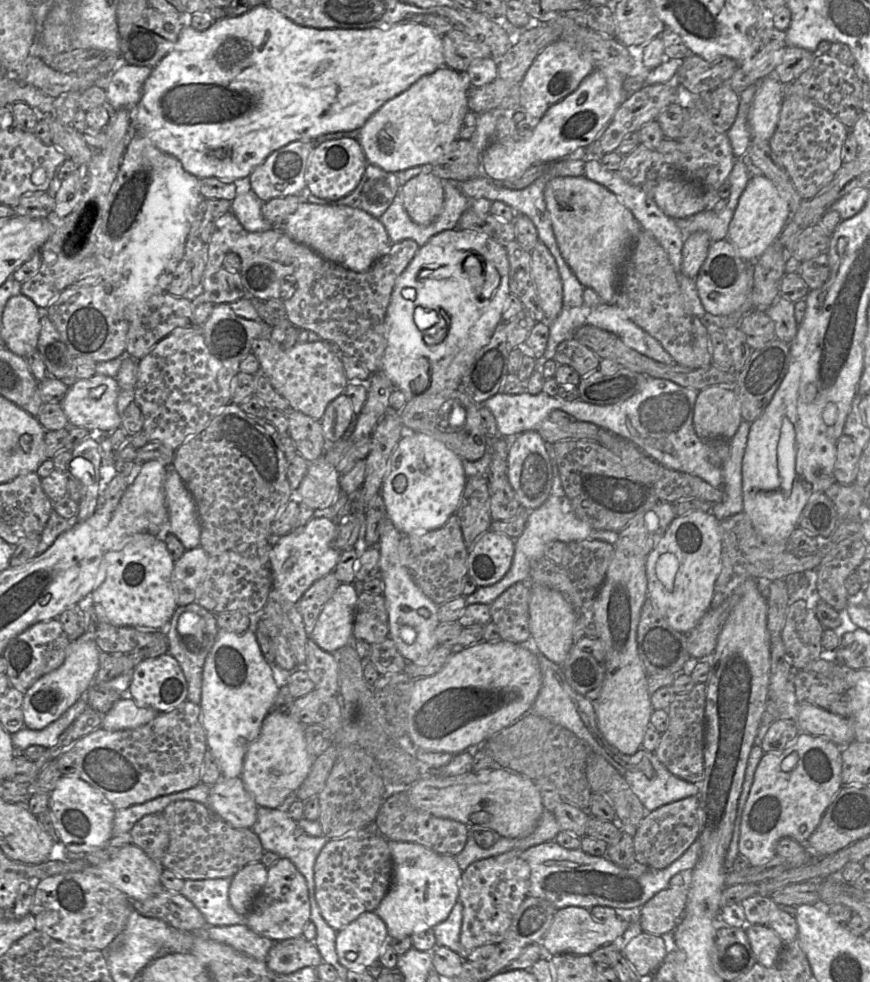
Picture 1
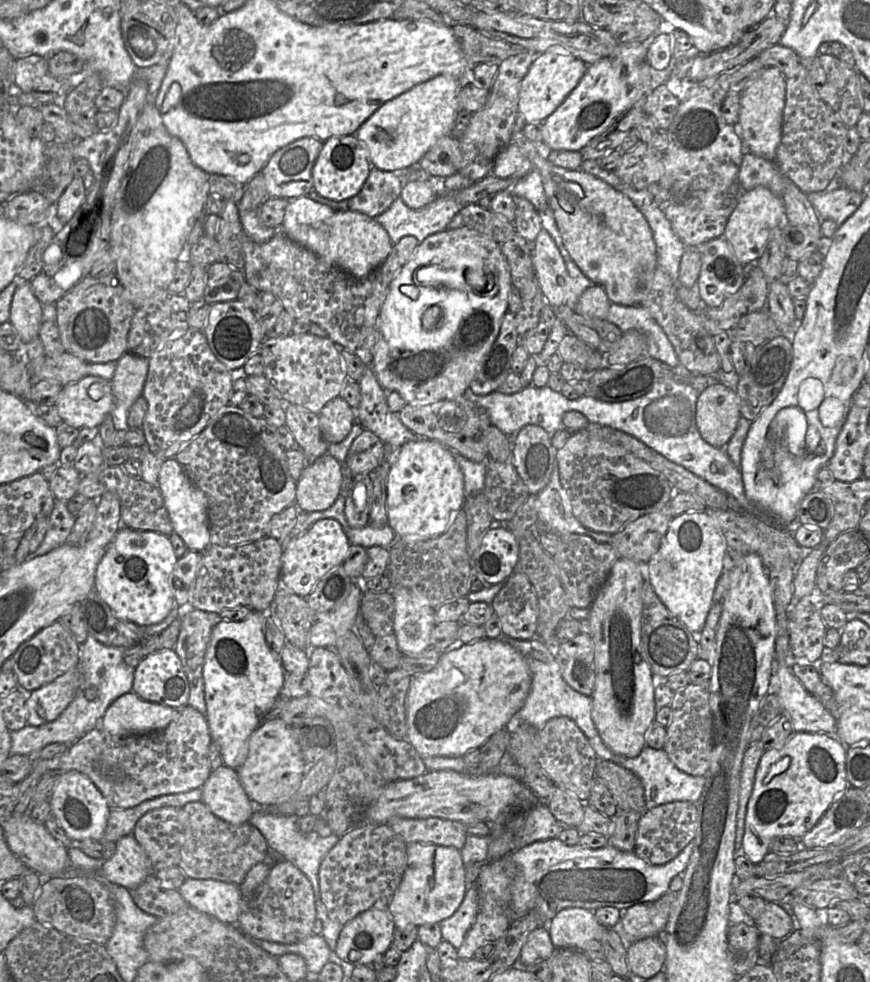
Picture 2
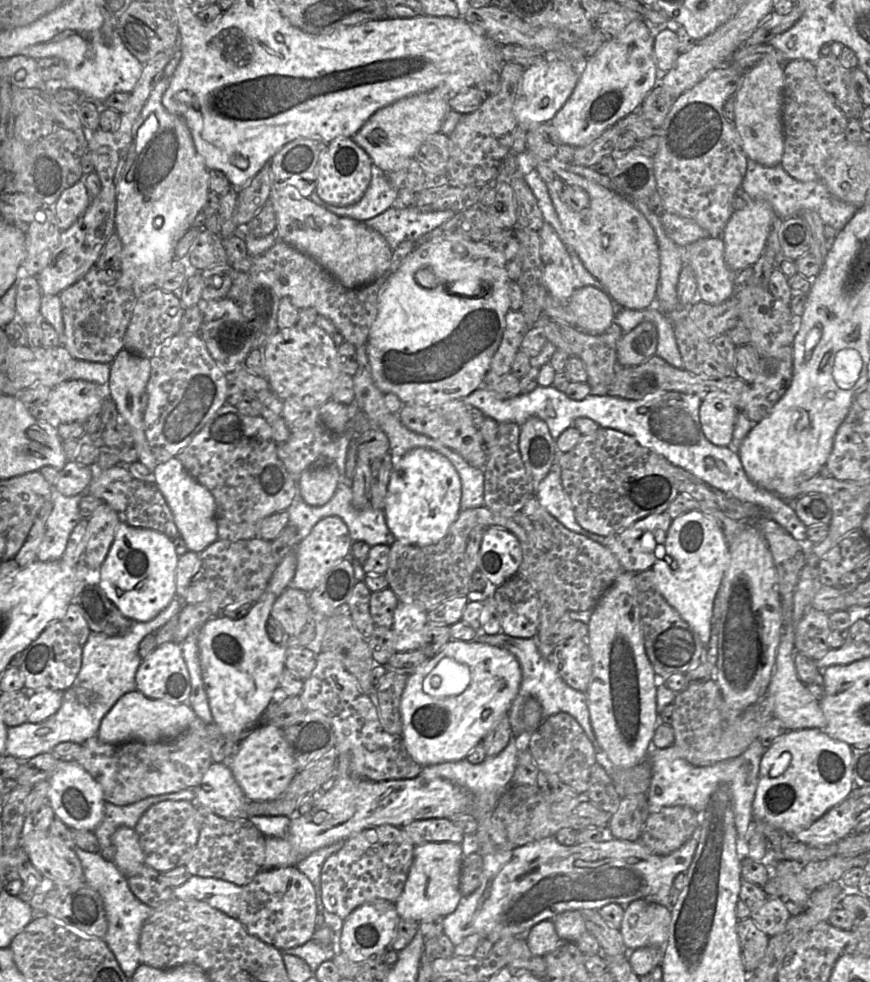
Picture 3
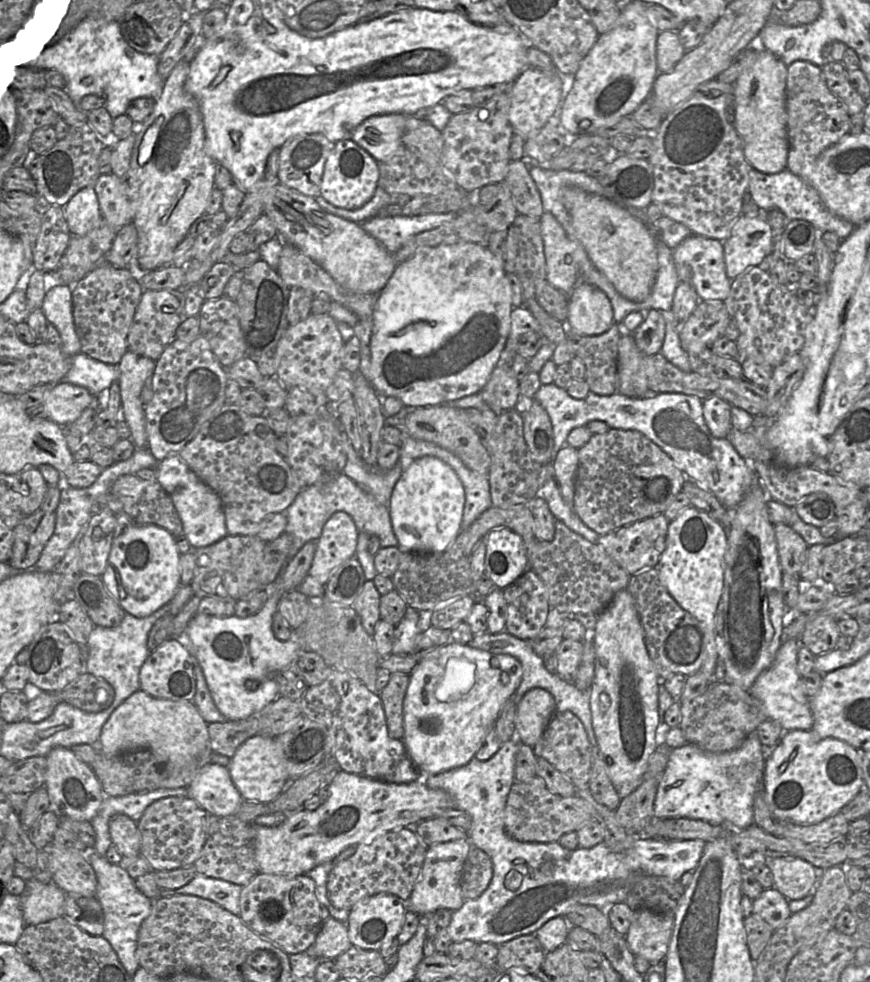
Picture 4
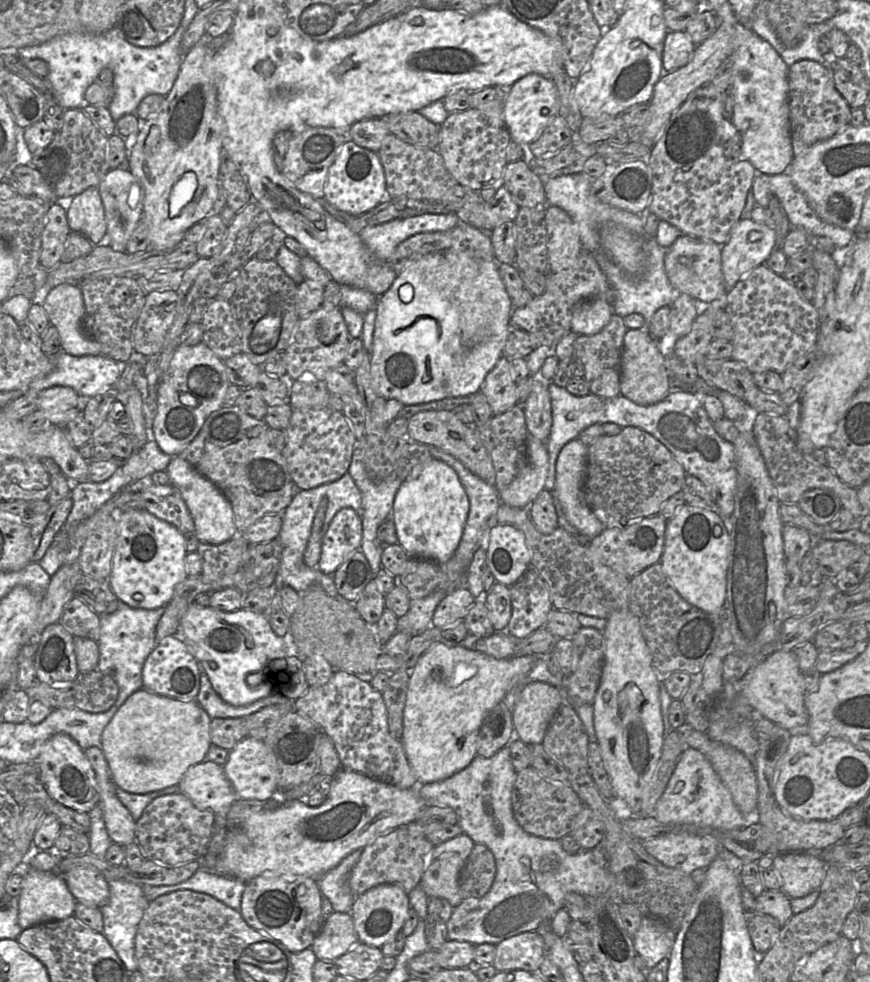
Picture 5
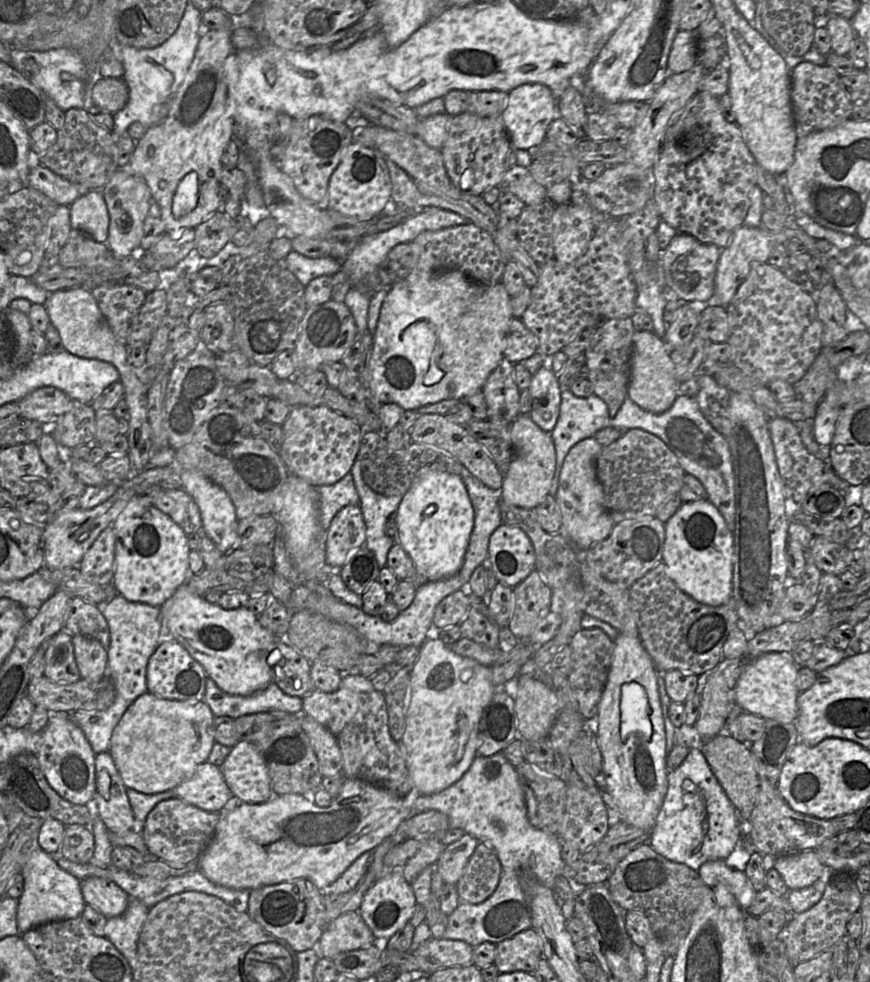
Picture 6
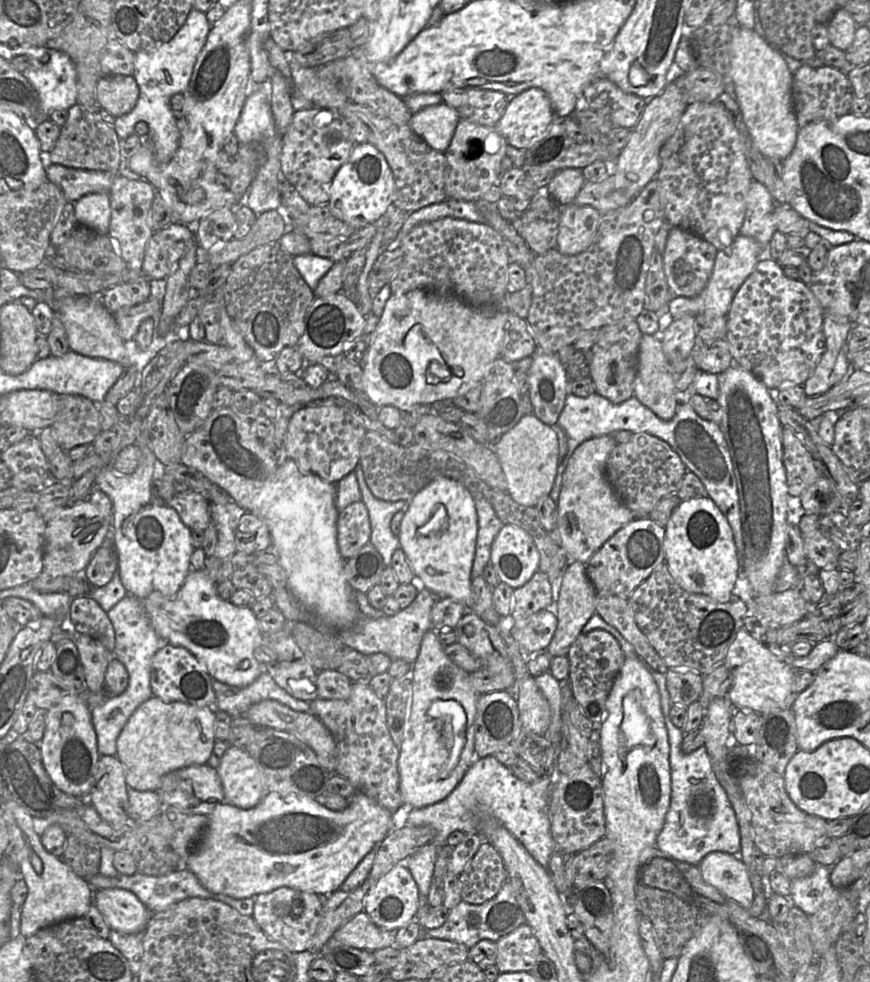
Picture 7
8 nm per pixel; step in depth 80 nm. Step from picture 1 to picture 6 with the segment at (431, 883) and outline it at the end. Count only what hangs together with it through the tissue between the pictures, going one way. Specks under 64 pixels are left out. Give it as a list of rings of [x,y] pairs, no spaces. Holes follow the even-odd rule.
[[[464,833],[461,838],[445,846],[436,861],[445,883],[457,884],[478,842],[474,836]]]

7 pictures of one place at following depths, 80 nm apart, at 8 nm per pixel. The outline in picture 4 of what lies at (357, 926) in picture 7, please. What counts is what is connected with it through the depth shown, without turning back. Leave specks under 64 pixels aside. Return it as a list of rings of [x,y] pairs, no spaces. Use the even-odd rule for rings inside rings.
[[[329,916],[323,922],[313,945],[305,951],[321,960],[334,960],[352,946],[347,924]]]

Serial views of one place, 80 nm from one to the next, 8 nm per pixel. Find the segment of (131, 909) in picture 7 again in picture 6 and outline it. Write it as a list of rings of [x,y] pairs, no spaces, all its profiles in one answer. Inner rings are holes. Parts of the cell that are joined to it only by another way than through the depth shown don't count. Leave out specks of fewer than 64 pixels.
[[[97,876],[80,881],[84,901],[105,917],[119,916],[126,910],[129,895],[114,882]]]

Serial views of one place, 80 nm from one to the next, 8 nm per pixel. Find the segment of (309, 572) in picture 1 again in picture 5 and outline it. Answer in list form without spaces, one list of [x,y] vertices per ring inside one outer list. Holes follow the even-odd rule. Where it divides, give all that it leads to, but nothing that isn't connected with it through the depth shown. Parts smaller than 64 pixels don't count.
[[[352,508],[338,511],[323,537],[317,568],[332,576],[350,554],[360,549],[362,536],[361,512]]]

